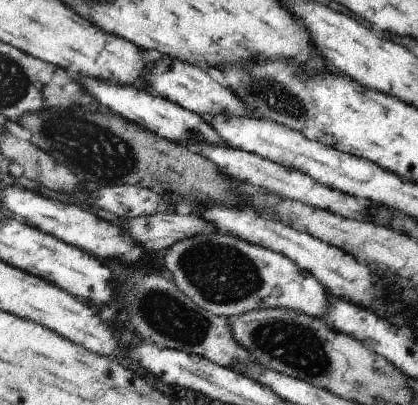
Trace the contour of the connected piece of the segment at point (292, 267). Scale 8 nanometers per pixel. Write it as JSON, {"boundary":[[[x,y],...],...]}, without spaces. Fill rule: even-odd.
{"boundary":[[[219,231],[201,233],[195,237],[185,238],[165,250],[160,258],[162,268],[169,270],[172,282],[185,293],[194,304],[208,312],[229,318],[232,315],[243,315],[253,310],[275,307],[288,308],[309,316],[325,316],[328,302],[323,286],[313,278],[313,274],[301,270],[290,257],[273,249],[249,243],[243,239]]]}

